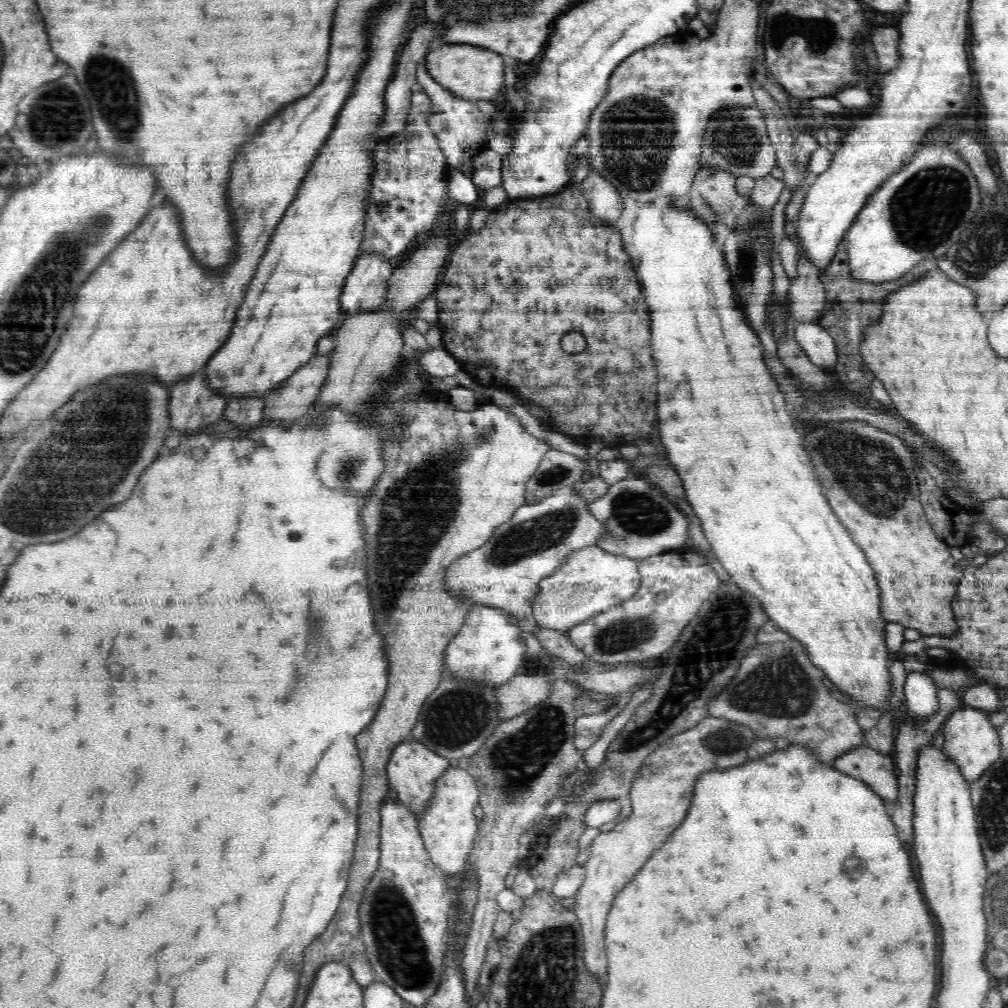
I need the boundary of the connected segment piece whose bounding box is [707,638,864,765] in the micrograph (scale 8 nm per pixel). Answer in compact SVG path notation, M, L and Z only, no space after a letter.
M798 640L786 642L757 643L743 656L736 676L707 705L707 716L725 718L736 724L749 728L758 738L780 738L790 741L790 744L808 747L822 763L834 764L836 758L864 744L864 731L856 721L855 709L833 698L824 686L825 674L811 663L805 646Z

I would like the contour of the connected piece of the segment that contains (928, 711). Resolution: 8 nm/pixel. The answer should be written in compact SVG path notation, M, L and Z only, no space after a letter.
M927 671L909 672L905 680L904 694L909 718L920 722L940 708L937 684Z

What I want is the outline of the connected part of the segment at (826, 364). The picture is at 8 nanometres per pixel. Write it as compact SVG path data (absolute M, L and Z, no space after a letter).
M801 322L796 325L795 339L816 366L828 369L833 375L837 352L833 338L816 322Z

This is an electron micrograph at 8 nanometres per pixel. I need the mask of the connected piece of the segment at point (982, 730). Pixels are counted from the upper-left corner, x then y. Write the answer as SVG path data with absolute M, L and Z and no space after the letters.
M958 708L945 720L943 728L944 744L942 753L952 761L964 777L966 782L979 779L1001 755L998 728L990 723L989 713L980 709Z

